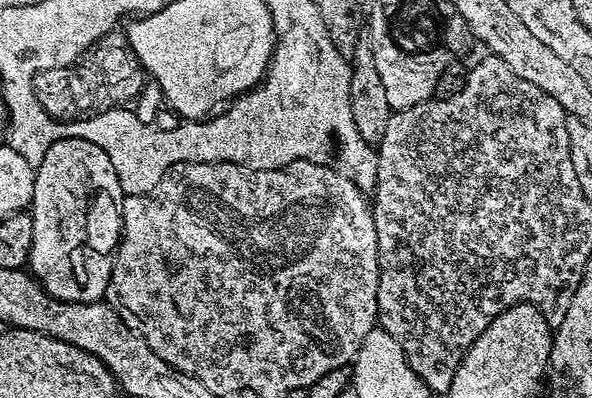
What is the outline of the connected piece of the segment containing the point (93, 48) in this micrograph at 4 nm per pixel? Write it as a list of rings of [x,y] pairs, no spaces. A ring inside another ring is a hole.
[[[110,30],[106,34],[99,34],[90,42],[79,44],[79,53],[76,58],[71,61],[62,63],[62,84],[74,84],[74,96],[76,102],[82,104],[82,114],[78,116],[56,116],[52,110],[46,110],[46,106],[42,104],[40,96],[52,96],[46,90],[38,90],[36,80],[40,74],[46,72],[54,72],[52,68],[56,68],[58,64],[46,64],[41,68],[36,68],[28,79],[28,86],[34,88],[34,100],[38,104],[38,108],[46,114],[46,118],[50,122],[54,122],[60,128],[81,128],[81,124],[91,123],[98,120],[102,116],[108,116],[113,113],[124,113],[127,116],[137,116],[138,106],[136,99],[140,96],[140,91],[144,88],[144,80],[146,81],[146,73],[138,58],[135,56],[134,50],[131,49],[130,42],[125,33],[120,30]]]

